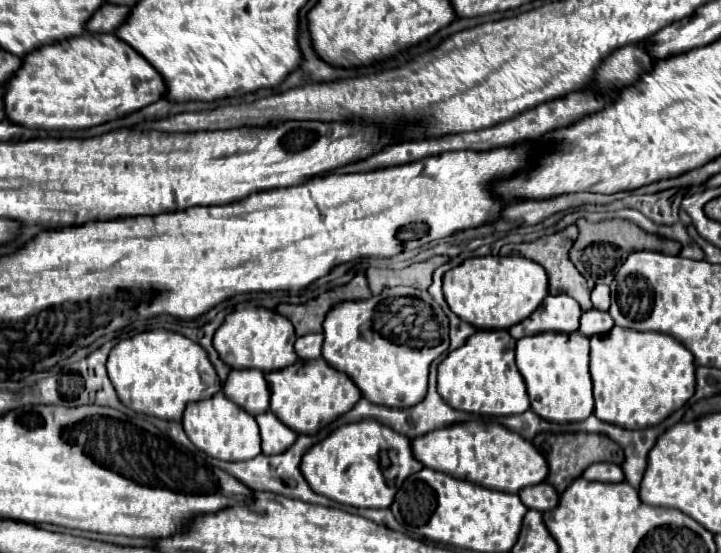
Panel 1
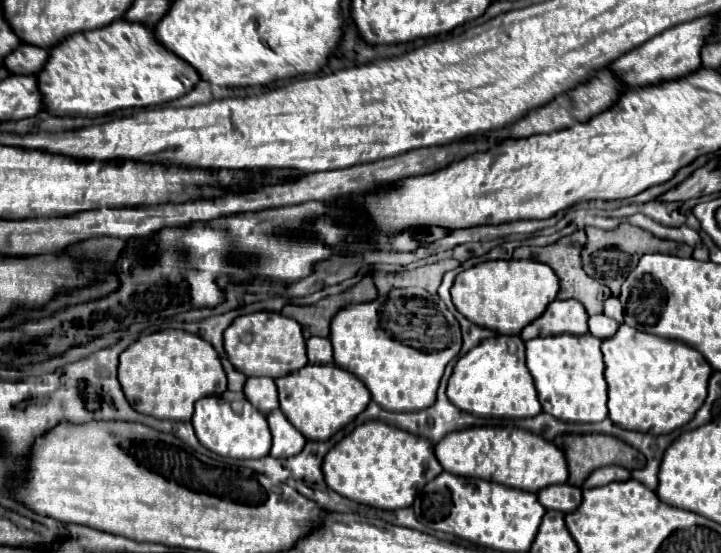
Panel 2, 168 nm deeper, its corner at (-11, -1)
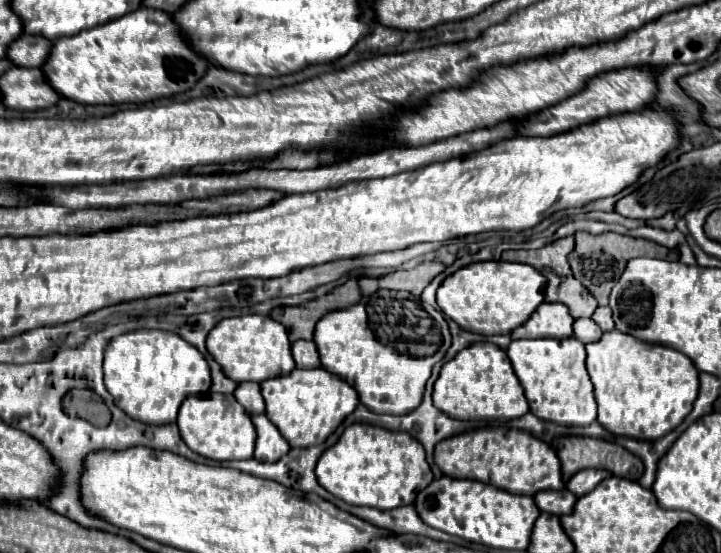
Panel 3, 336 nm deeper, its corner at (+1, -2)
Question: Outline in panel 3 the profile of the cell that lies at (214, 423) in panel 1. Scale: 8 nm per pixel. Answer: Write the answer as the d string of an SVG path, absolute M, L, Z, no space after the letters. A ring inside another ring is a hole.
M206 393L186 397L178 411L178 427L184 443L202 457L216 461L232 461L232 459L250 459L254 455L256 429L252 425L252 419L244 411L244 407L236 401L234 395Z

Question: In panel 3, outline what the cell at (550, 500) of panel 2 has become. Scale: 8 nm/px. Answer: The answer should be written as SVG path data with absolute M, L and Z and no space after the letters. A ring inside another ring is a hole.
M568 489L538 491L534 495L534 501L540 511L554 513L554 515L566 515L566 513L572 513L574 503L576 503L576 495L572 495Z

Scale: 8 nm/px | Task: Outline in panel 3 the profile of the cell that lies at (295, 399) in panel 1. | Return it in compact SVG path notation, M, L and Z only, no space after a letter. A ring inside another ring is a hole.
M294 369L288 375L274 377L262 381L262 397L266 401L266 415L268 419L280 429L284 439L290 443L290 447L308 447L308 445L320 445L326 441L326 437L356 409L358 405L358 393L338 375L324 373L326 369Z

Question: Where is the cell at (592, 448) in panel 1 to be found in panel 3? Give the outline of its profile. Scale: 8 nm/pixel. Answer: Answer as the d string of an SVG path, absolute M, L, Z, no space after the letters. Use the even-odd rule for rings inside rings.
M556 437L552 441L552 447L554 447L554 451L556 451L556 455L558 455L560 463L562 463L562 481L564 483L574 473L578 473L580 469L588 469L588 467L608 469L612 475L624 477L624 479L630 479L630 481L638 481L642 471L644 471L644 465L636 455L632 455L624 447L614 445L610 441L604 441L604 439L594 439L594 437Z

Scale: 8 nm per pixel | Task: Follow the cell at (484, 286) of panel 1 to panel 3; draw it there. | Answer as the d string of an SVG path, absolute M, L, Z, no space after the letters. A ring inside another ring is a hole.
M482 261L458 269L438 289L438 307L462 329L482 335L510 333L520 327L544 301L544 275L532 265Z

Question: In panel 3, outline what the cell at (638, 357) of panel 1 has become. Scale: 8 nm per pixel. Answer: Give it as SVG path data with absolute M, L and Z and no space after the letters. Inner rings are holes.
M614 329L604 333L598 341L588 343L586 355L588 375L594 383L594 397L598 403L598 423L612 435L654 441L676 429L682 423L682 419L692 411L692 403L698 397L698 369L684 353L664 345L644 343L632 335Z

